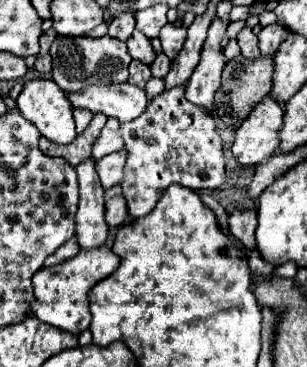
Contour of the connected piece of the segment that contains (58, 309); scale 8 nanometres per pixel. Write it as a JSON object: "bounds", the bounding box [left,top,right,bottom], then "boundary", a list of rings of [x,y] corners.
{"bounds":[31,246,119,334],"boundary":[[[99,246],[99,248],[91,248],[91,250],[79,250],[77,256],[59,264],[57,272],[53,272],[51,268],[41,268],[33,276],[35,302],[31,304],[31,314],[43,322],[55,326],[55,328],[61,328],[61,330],[67,330],[73,334],[87,330],[89,322],[91,322],[87,292],[99,280],[113,274],[117,268],[119,268],[119,256],[107,246]]]}

